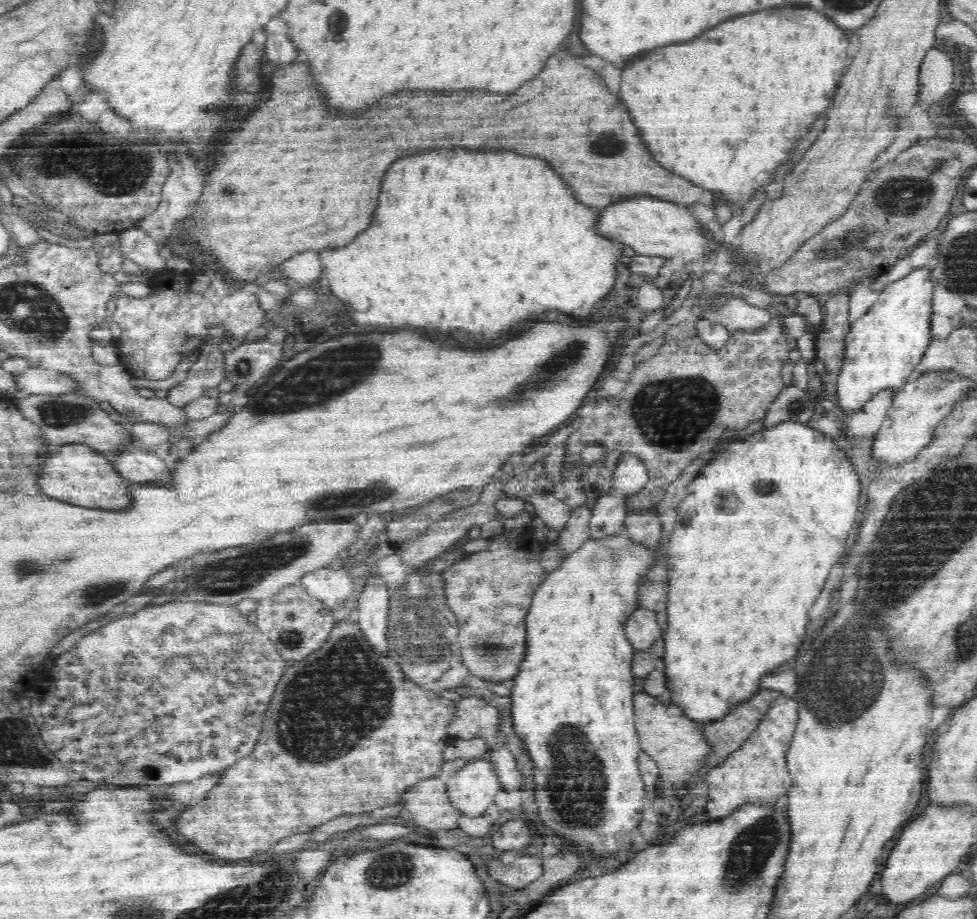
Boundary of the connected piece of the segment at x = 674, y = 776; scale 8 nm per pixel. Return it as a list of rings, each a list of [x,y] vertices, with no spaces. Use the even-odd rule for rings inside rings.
[[[646,691],[633,694],[633,711],[635,714],[635,733],[640,751],[658,763],[664,782],[676,782],[684,780],[684,776],[697,776],[697,768],[700,762],[706,758],[708,747],[696,724],[692,724],[685,718],[683,720],[673,719],[666,712],[666,706]]]

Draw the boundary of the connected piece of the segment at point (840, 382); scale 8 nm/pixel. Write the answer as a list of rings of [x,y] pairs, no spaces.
[[[928,265],[918,266],[906,276],[886,284],[882,292],[878,294],[876,302],[862,313],[856,320],[851,322],[851,327],[846,338],[846,359],[840,368],[835,388],[838,400],[844,412],[850,414],[868,400],[872,394],[877,393],[884,387],[894,386],[900,389],[904,380],[913,374],[915,367],[921,361],[924,351],[932,343],[932,296],[936,292],[936,282],[932,276],[934,270]]]

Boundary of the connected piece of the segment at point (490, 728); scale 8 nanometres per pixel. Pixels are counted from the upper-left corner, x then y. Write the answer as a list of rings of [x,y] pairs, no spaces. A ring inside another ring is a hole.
[[[458,694],[458,712],[456,720],[448,726],[448,733],[454,738],[472,739],[480,736],[482,732],[499,732],[502,728],[500,712],[486,700],[470,698]]]

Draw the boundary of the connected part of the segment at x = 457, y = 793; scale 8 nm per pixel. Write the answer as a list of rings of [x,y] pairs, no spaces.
[[[474,759],[464,768],[446,772],[448,793],[452,803],[463,815],[479,817],[496,806],[496,794],[505,790],[496,763],[488,759]]]

